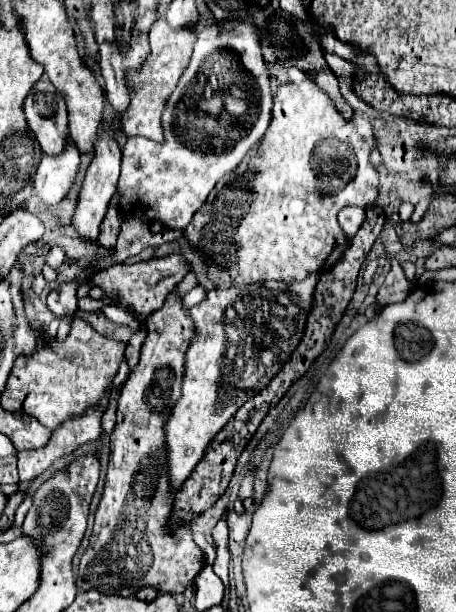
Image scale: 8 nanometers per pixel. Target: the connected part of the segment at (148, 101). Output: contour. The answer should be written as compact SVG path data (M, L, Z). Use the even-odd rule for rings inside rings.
M159 18L149 32L149 44L151 44L151 54L141 66L139 72L127 74L129 86L131 86L131 108L125 112L121 118L121 128L127 136L145 136L155 142L163 140L163 130L161 130L161 114L165 110L165 102L169 100L169 94L173 86L177 86L181 78L181 70L189 64L193 42L197 40L197 30L195 24L185 24L181 28L171 28L165 18Z

